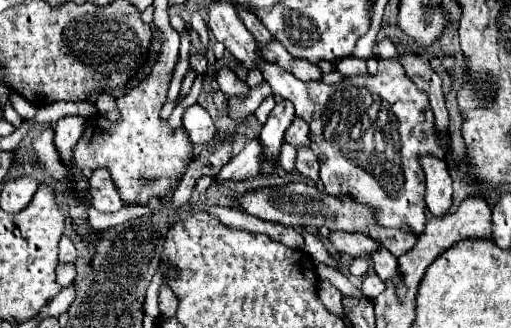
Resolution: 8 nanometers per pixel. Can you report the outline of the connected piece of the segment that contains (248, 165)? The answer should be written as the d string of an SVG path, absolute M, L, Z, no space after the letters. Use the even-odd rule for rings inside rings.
M258 140L246 142L244 150L234 156L228 164L222 166L222 170L216 174L216 182L242 182L248 178L254 178L258 174Z

